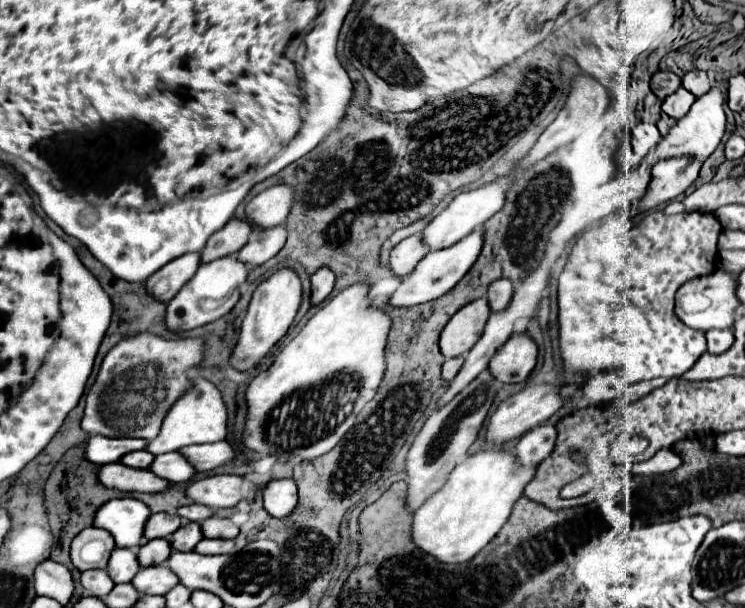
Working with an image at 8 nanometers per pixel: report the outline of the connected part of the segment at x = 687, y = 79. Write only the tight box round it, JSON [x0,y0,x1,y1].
[682,70,712,96]

